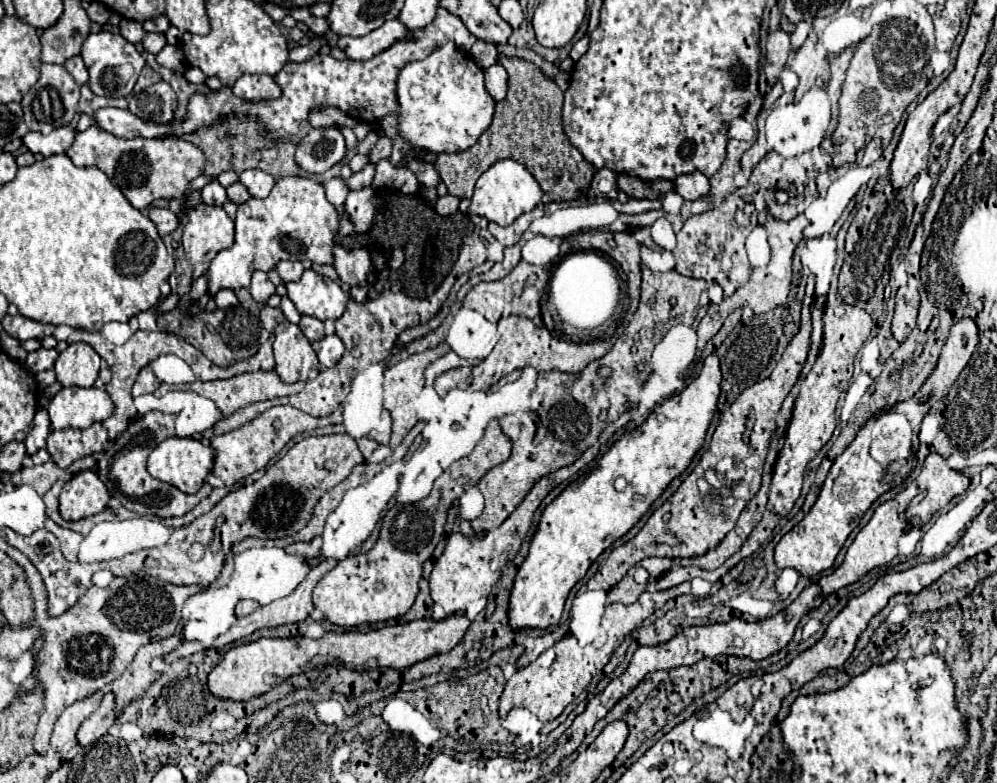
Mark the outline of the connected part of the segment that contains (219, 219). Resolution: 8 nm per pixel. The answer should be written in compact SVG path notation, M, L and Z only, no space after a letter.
M200 203L198 207L190 209L184 225L182 247L186 259L194 267L194 279L202 277L208 271L210 261L222 249L230 249L234 245L234 233L234 221L222 207Z

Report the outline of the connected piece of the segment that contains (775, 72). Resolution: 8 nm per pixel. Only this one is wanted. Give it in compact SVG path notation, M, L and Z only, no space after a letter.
M782 29L768 35L766 43L766 77L768 85L774 85L778 81L780 71L784 69L788 59L788 53L792 51L790 35Z

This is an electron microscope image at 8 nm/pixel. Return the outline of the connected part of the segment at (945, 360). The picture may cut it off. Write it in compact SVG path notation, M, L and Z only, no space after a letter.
M970 317L958 319L958 321L952 325L952 329L950 329L950 335L948 335L948 339L946 339L946 343L944 343L944 347L942 347L938 365L936 365L936 369L932 371L932 375L926 379L926 383L920 387L920 391L918 391L912 399L902 401L902 403L898 403L898 405L894 407L896 413L906 415L906 419L908 419L910 425L912 425L912 433L918 433L918 431L920 431L920 423L922 423L924 415L930 411L930 407L932 407L936 401L940 401L942 397L946 397L948 389L950 389L952 383L958 379L958 375L962 373L962 369L964 369L966 363L970 361L972 353L976 351L978 339L980 339L980 333L978 333L976 321L970 319Z

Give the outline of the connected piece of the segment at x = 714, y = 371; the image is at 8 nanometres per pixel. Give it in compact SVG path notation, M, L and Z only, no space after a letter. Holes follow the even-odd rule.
M712 353L706 357L700 375L684 391L674 393L662 405L658 405L642 423L638 435L622 435L610 447L610 451L602 455L596 471L592 471L584 481L570 483L544 509L538 531L530 543L530 553L514 579L508 611L510 625L514 629L546 629L560 623L570 589L586 575L600 553L604 553L616 539L626 535L662 495L668 483L680 477L692 463L704 445L706 431L716 411L720 383L720 359L716 353ZM618 477L626 479L624 491L616 491L614 487Z

